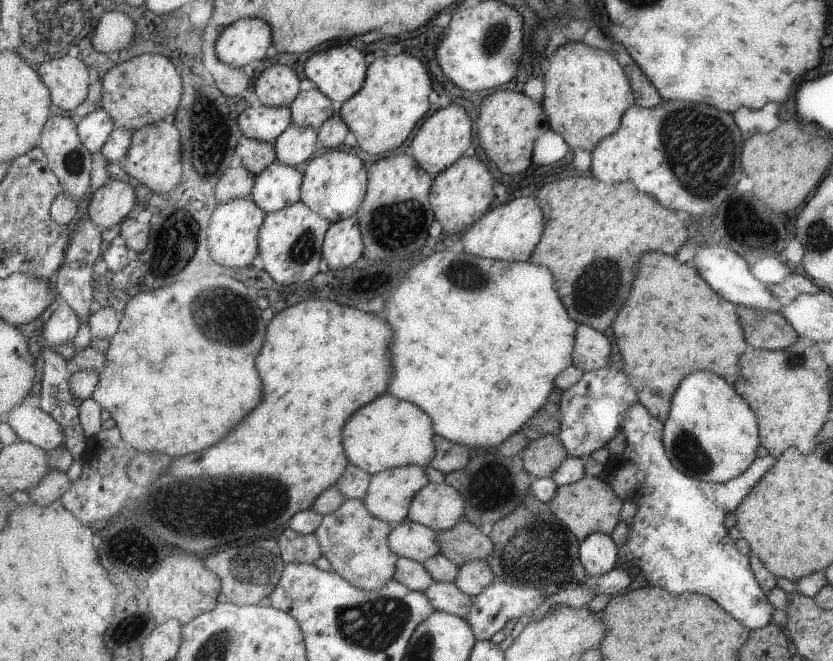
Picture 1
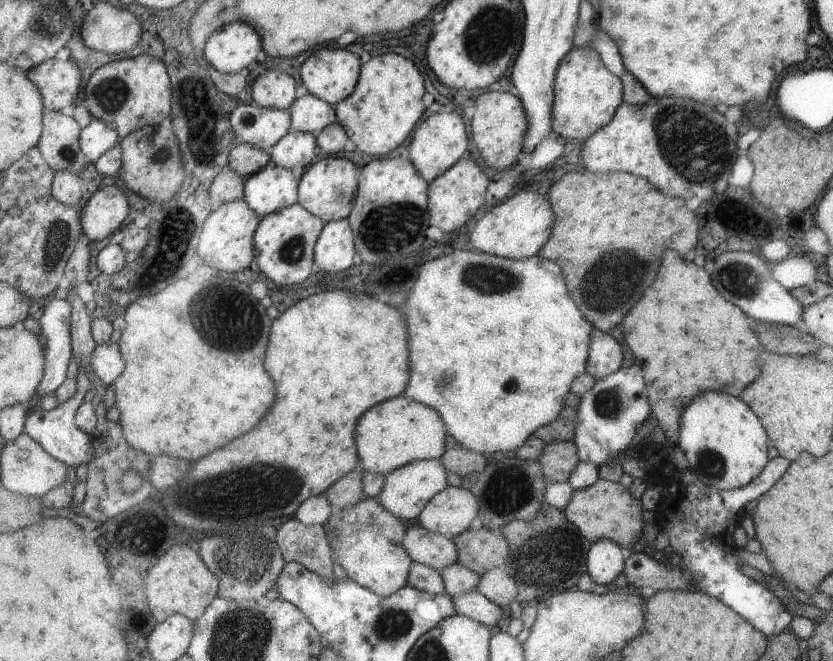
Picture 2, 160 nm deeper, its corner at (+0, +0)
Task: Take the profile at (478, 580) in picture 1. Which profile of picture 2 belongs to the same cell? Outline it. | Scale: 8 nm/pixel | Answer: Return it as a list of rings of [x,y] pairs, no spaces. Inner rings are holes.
[[[500,567],[479,574],[474,591],[491,600],[496,606],[507,605],[511,608],[514,606],[515,594],[517,594],[513,578],[505,574]]]

